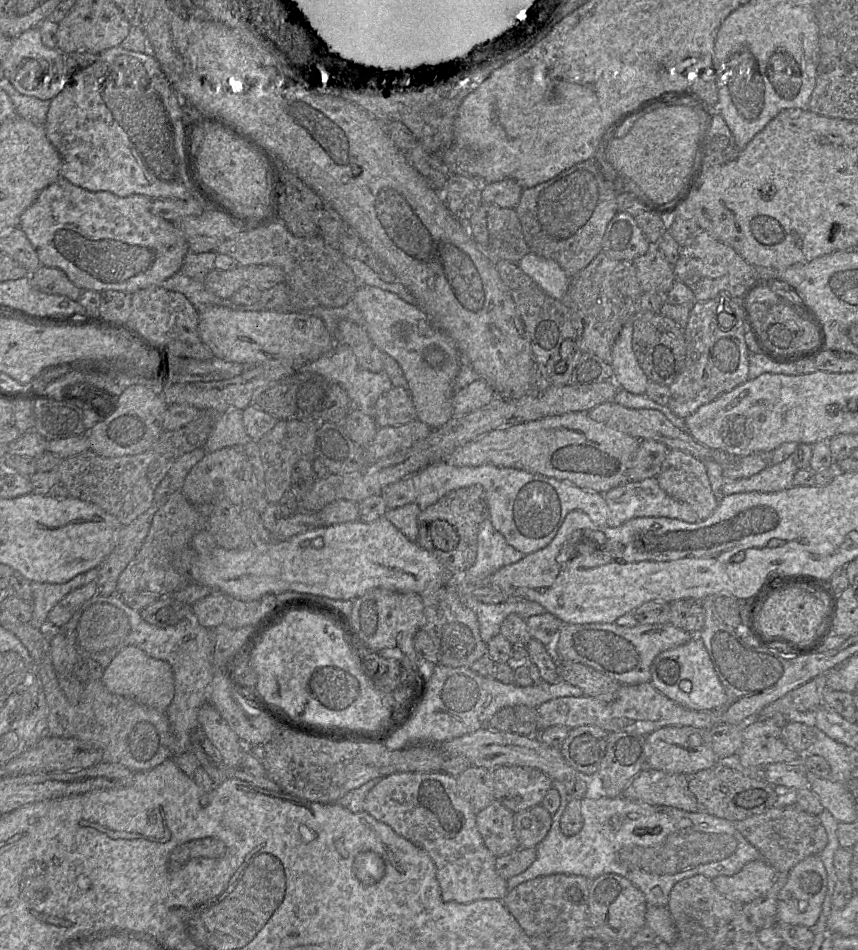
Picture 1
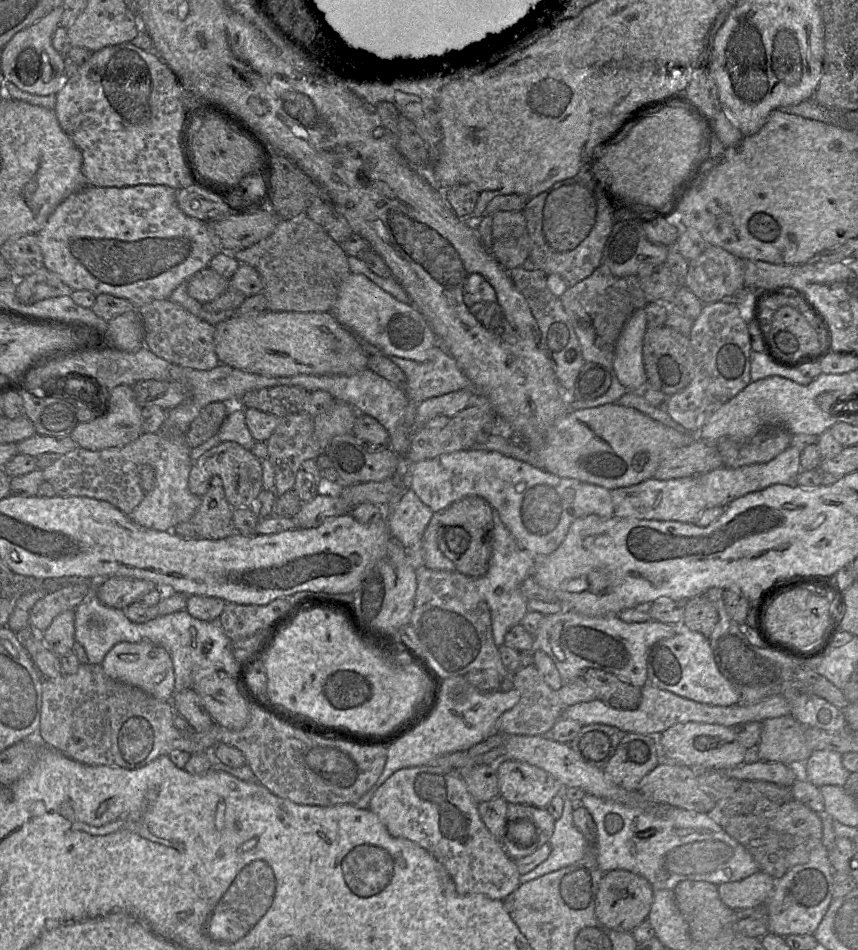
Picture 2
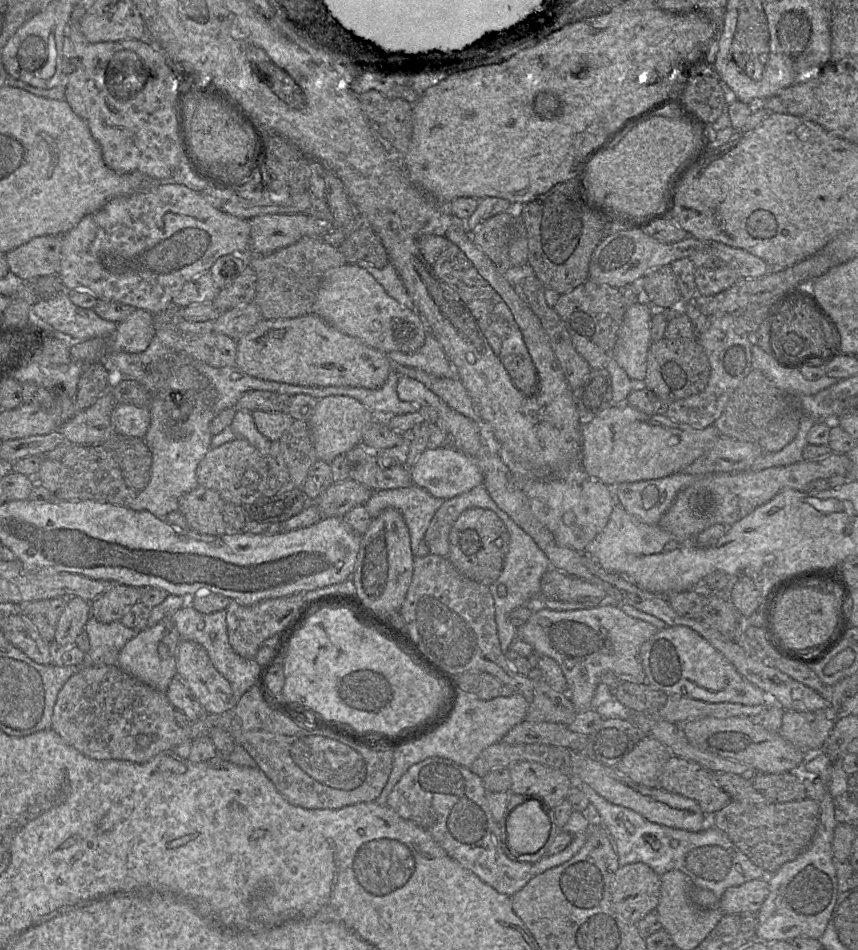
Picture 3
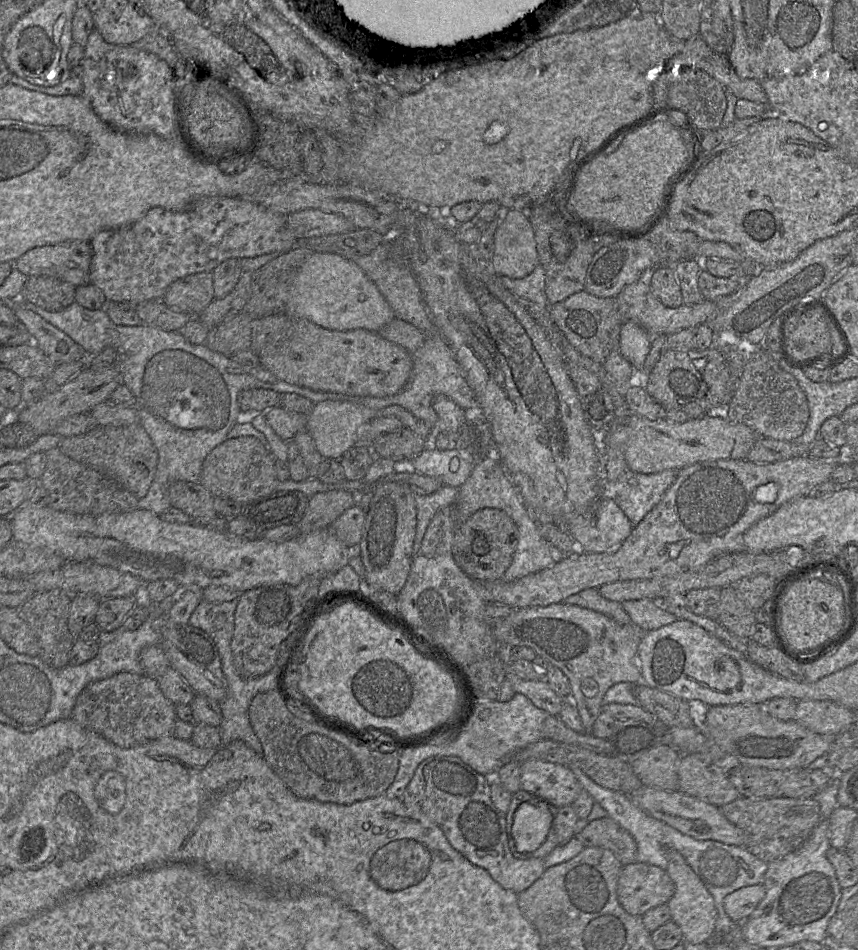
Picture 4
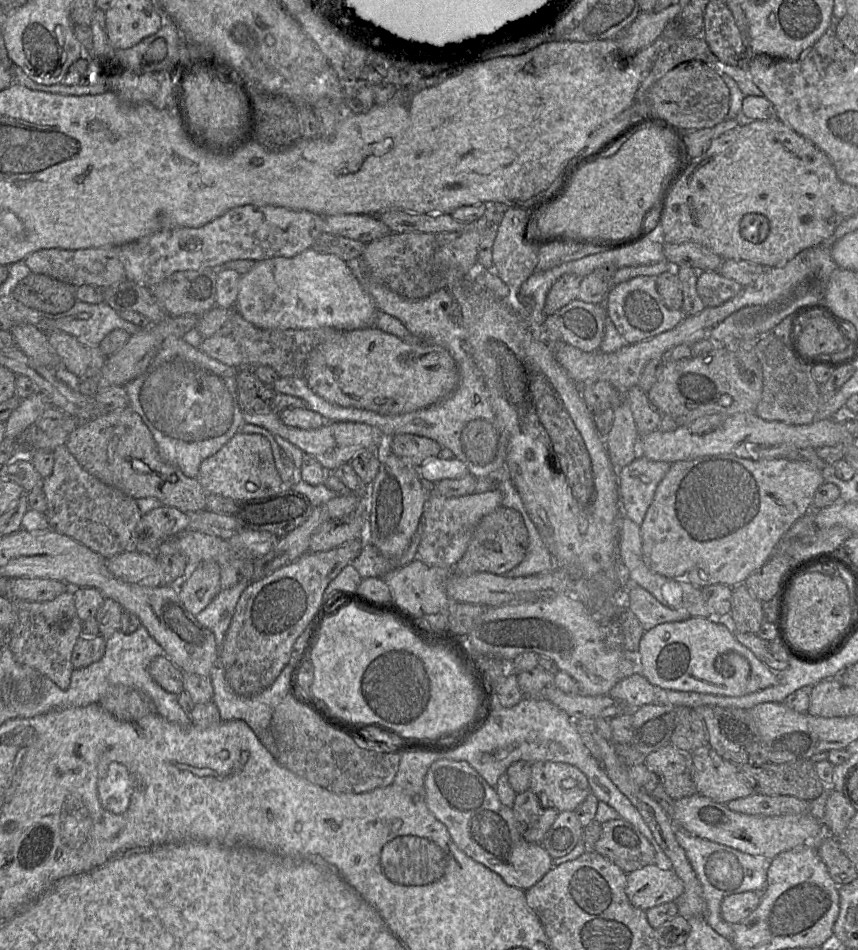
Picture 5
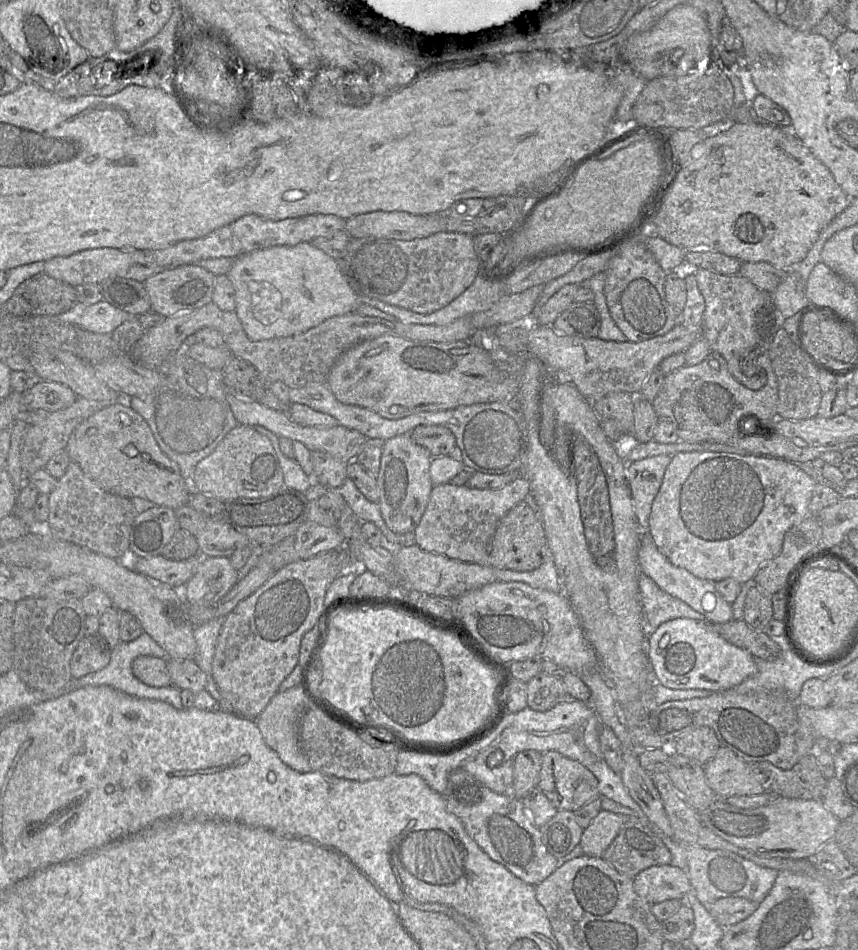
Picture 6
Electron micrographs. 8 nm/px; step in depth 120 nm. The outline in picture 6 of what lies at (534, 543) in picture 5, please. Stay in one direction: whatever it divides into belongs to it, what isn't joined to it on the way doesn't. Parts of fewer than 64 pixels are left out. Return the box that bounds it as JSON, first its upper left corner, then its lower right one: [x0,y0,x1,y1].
[495,547,561,592]

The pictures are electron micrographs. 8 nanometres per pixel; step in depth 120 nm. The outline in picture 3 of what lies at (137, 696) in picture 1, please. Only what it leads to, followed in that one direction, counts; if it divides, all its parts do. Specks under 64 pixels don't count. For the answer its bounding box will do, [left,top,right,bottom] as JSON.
[116,617,180,693]

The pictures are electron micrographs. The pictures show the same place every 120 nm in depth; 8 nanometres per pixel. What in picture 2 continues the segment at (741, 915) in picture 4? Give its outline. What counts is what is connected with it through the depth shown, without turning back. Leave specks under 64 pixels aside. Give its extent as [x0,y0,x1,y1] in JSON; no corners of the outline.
[717,871,776,911]

